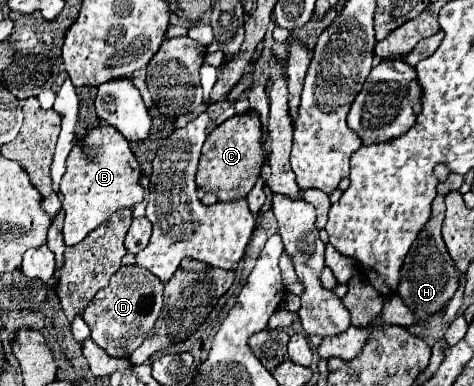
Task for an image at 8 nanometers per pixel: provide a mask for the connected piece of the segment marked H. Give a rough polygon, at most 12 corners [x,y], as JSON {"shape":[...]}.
{"shape":[[443,194],[405,258],[401,300],[427,320],[457,290]]}

